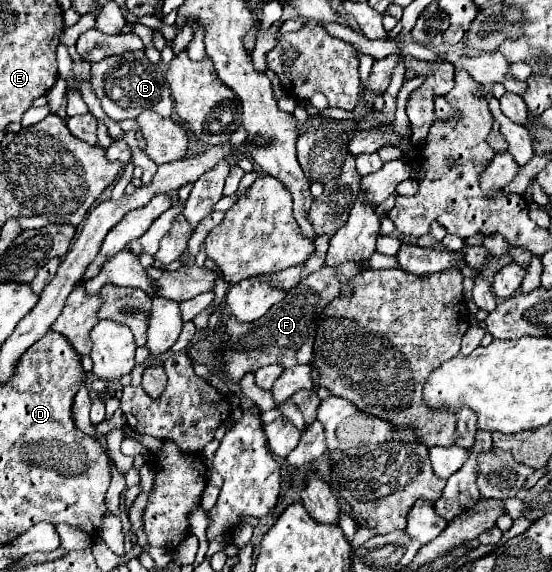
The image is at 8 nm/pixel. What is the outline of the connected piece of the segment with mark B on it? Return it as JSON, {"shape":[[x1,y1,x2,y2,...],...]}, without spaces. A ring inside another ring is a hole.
{"shape":[[142,50,132,52,132,56,108,56,100,62,94,62,90,70,90,84,100,98,104,112,114,120,136,118,136,114,140,114,142,110,154,110,160,116,172,114,174,102,168,90,166,70,160,64,152,64]]}

